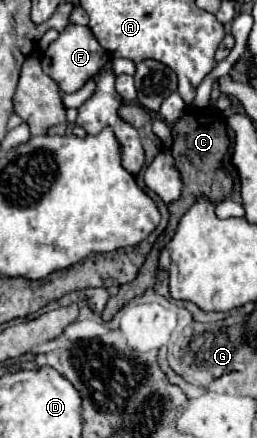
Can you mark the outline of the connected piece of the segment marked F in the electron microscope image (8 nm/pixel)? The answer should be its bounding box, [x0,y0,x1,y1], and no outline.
[40,24,110,94]

